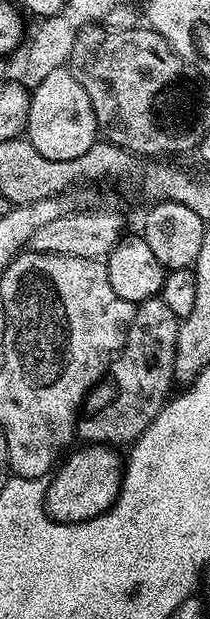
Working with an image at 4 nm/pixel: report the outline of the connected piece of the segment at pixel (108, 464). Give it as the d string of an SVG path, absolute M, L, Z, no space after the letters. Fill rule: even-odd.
M86 443L83 446L83 449L75 448L49 478L46 511L56 521L73 523L99 517L114 506L118 493L122 490L124 461L123 458L118 458L118 453L114 450L117 448L106 443Z

